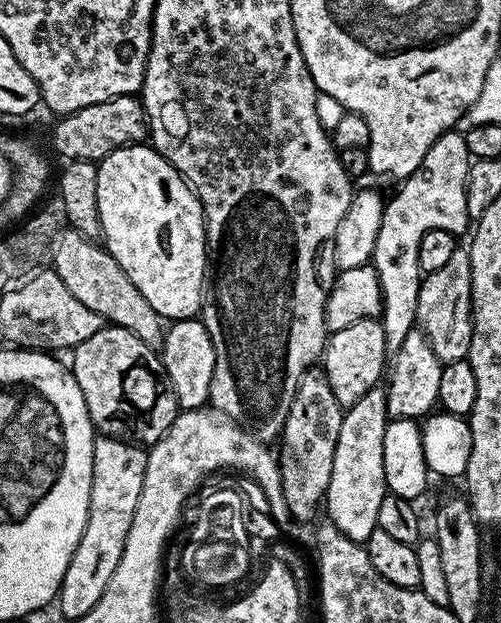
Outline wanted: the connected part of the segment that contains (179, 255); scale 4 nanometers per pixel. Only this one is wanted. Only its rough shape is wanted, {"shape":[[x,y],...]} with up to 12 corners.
{"shape":[[149,145],[97,163],[103,246],[165,321],[205,286],[205,214]]}

